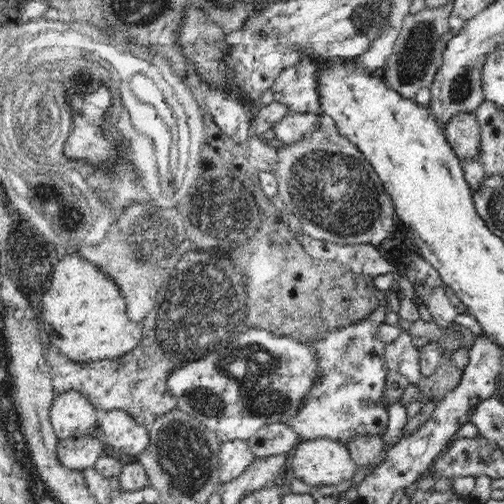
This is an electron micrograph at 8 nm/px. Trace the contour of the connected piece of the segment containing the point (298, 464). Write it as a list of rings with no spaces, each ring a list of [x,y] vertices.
[[[332,440],[299,442],[288,459],[294,477],[308,486],[333,486],[351,480],[357,464],[343,444]]]

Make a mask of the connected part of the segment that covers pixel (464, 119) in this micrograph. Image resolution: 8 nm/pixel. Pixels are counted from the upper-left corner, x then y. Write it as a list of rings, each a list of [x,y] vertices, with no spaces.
[[[475,114],[456,115],[443,129],[462,162],[480,160],[481,126]]]

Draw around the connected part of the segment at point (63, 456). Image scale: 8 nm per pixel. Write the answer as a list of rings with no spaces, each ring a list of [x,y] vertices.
[[[66,439],[60,440],[56,451],[61,466],[70,471],[82,472],[95,467],[95,463],[108,450],[103,441]]]

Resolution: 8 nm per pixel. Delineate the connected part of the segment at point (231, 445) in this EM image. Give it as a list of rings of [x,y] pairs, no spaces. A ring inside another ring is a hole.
[[[234,440],[222,442],[218,459],[217,478],[224,484],[242,476],[255,462],[256,457],[246,441]]]

